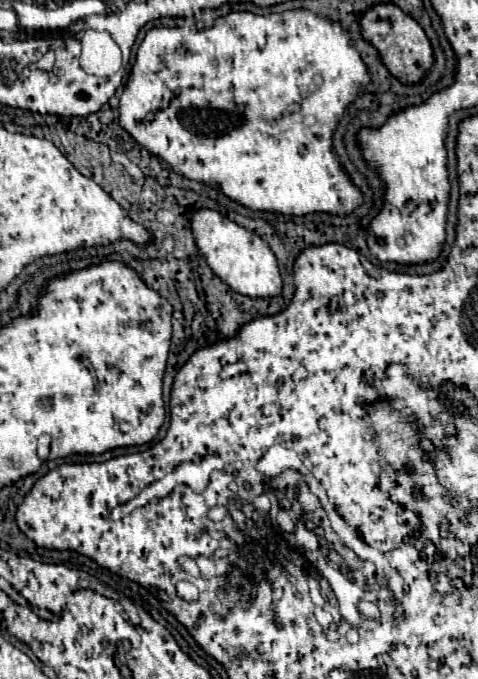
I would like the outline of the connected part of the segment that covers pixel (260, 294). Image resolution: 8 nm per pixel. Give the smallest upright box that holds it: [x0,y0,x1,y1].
[192,210,282,298]

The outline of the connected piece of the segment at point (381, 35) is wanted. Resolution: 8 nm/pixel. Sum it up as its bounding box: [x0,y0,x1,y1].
[362,4,434,84]

